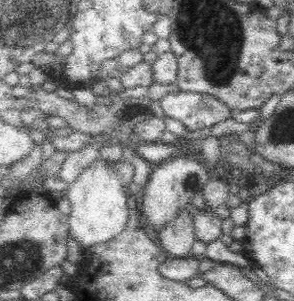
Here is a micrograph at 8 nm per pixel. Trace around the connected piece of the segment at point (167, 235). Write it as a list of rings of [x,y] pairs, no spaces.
[[[186,209],[180,210],[174,221],[166,224],[155,239],[164,255],[168,254],[167,257],[188,258],[196,240],[193,217]]]

